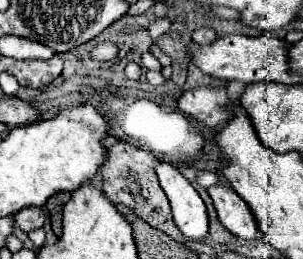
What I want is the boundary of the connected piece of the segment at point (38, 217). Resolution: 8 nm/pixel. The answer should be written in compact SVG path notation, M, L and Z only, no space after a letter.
M30 206L30 208L20 210L16 214L16 226L22 228L24 232L32 232L36 228L42 228L42 224L44 224L44 212L42 212L42 208Z

